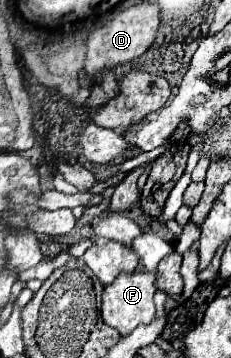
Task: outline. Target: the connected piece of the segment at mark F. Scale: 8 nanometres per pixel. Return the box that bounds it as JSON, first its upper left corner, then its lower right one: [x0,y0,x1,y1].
[101,271,155,335]

